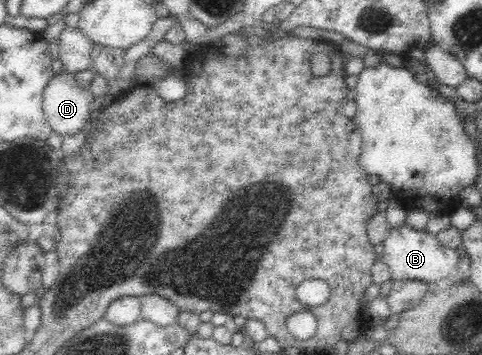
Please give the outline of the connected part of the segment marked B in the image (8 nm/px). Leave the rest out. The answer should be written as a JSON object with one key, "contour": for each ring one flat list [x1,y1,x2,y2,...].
{"contour":[[404,223,401,227,392,228,389,231,389,237,381,243,384,247,381,260,388,266,389,274,392,280,419,280,424,283,432,284,454,274,459,263,459,253,455,249,440,245,435,235,431,234,425,228,424,230,415,230]]}

